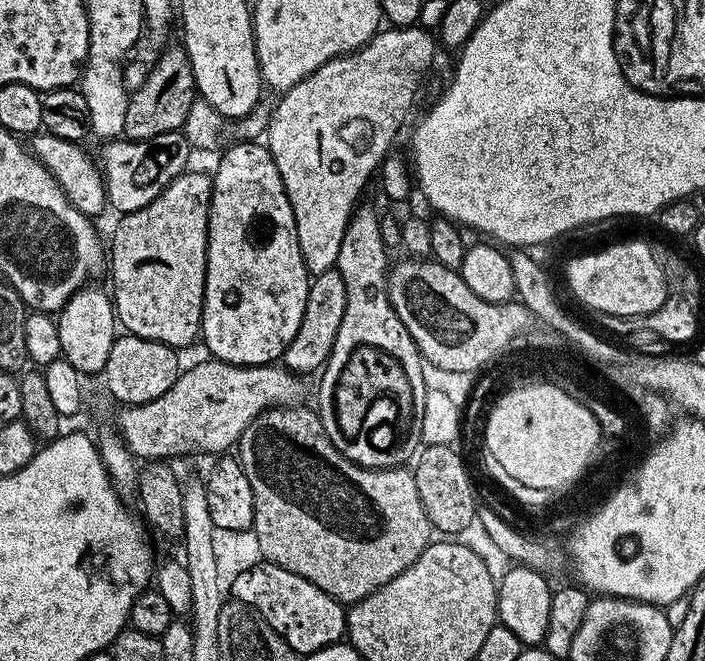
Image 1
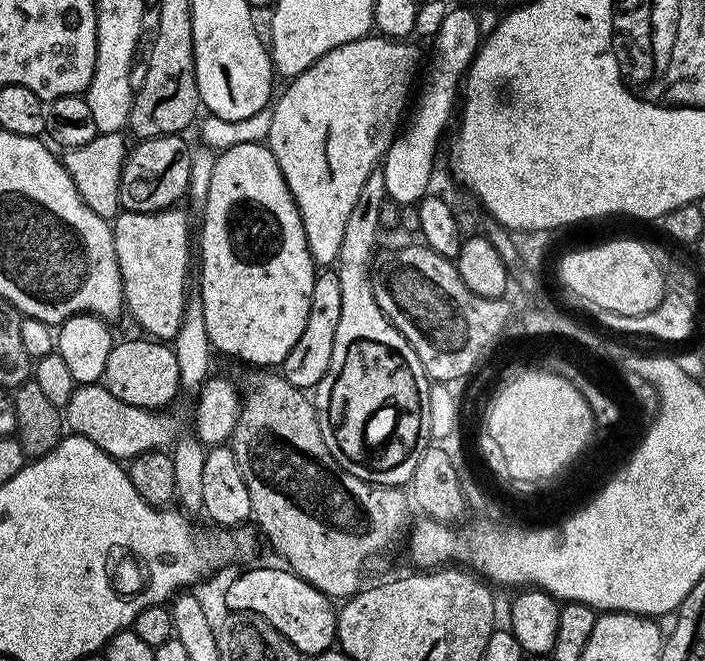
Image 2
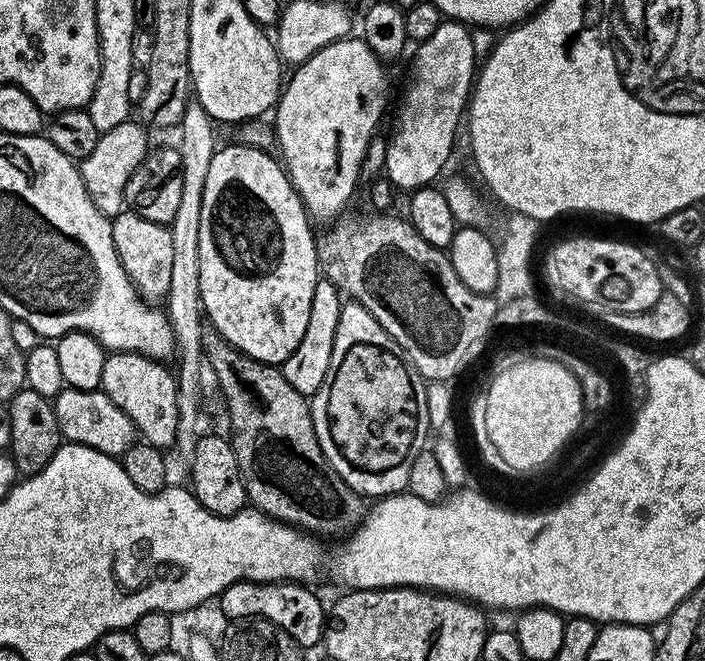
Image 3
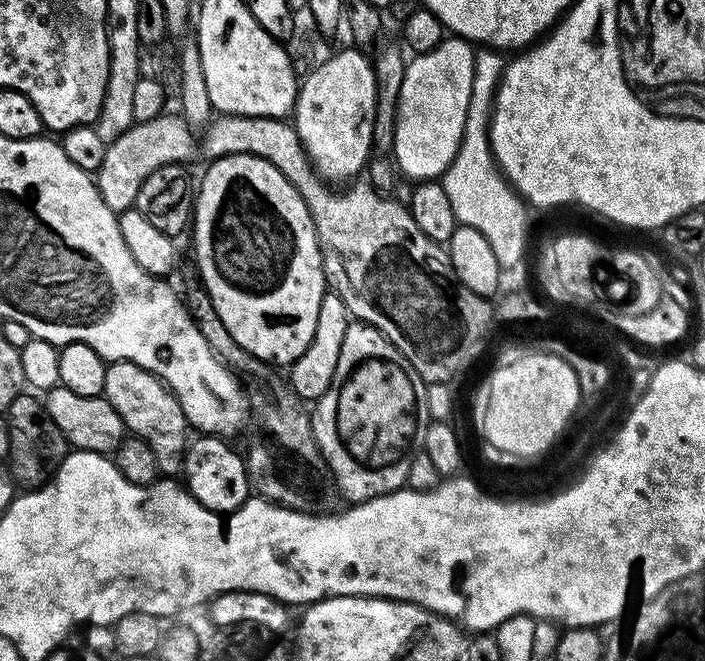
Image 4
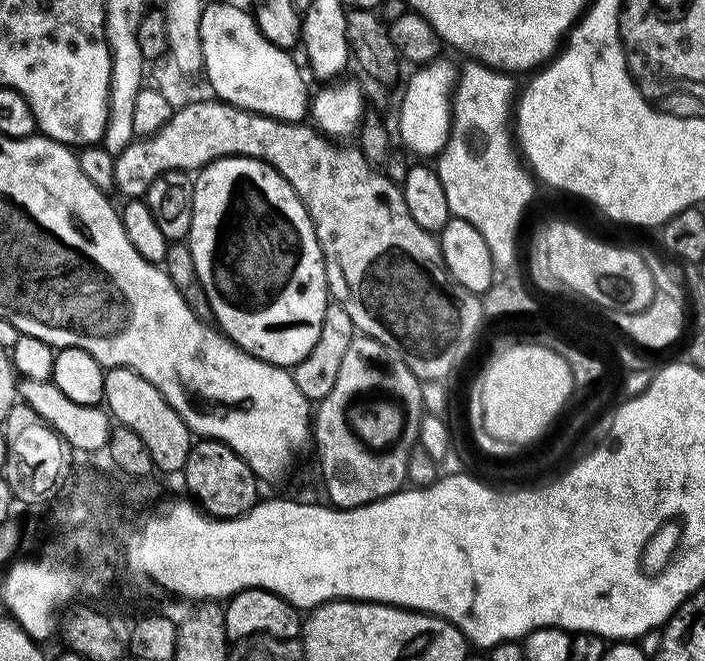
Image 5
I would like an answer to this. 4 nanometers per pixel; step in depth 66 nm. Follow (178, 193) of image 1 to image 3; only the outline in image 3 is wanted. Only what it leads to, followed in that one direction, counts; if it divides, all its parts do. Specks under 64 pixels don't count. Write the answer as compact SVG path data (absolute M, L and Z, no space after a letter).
M125 210L111 217L112 237L118 250L118 258L132 279L137 292L149 302L160 302L170 290L170 278L173 273L173 239L171 227L155 224L138 213Z

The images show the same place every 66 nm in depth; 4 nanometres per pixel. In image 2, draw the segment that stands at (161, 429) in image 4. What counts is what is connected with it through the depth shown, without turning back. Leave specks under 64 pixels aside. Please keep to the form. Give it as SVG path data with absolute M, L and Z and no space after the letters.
M155 338L124 340L113 343L110 358L106 358L103 385L122 402L139 408L167 409L167 404L181 391L178 358L167 343Z

